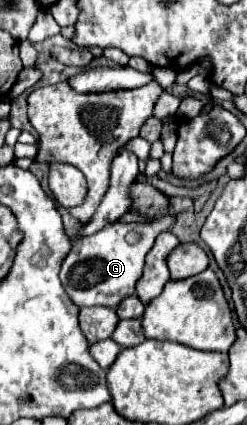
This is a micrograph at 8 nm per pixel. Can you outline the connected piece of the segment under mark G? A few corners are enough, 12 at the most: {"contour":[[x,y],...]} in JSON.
{"contour":[[173,218],[107,224],[73,242],[61,284],[75,306],[135,292]]}

